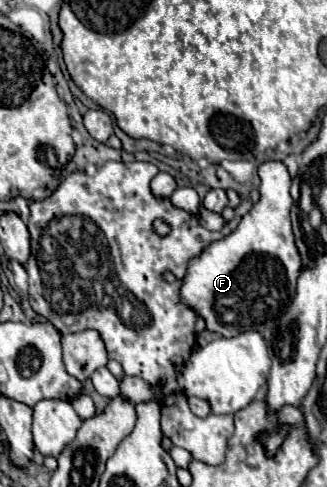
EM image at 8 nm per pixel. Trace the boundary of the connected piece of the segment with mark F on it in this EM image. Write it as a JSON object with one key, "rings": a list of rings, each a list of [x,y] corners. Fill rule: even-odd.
{"rings":[[[279,161],[263,163],[259,167],[259,177],[259,203],[253,205],[253,209],[241,219],[239,227],[229,237],[211,243],[203,255],[191,259],[181,287],[183,303],[199,311],[207,323],[207,331],[223,337],[273,327],[289,309],[295,297],[297,277],[303,267],[289,221],[289,209],[293,205],[289,195],[291,177],[285,165]]]}

